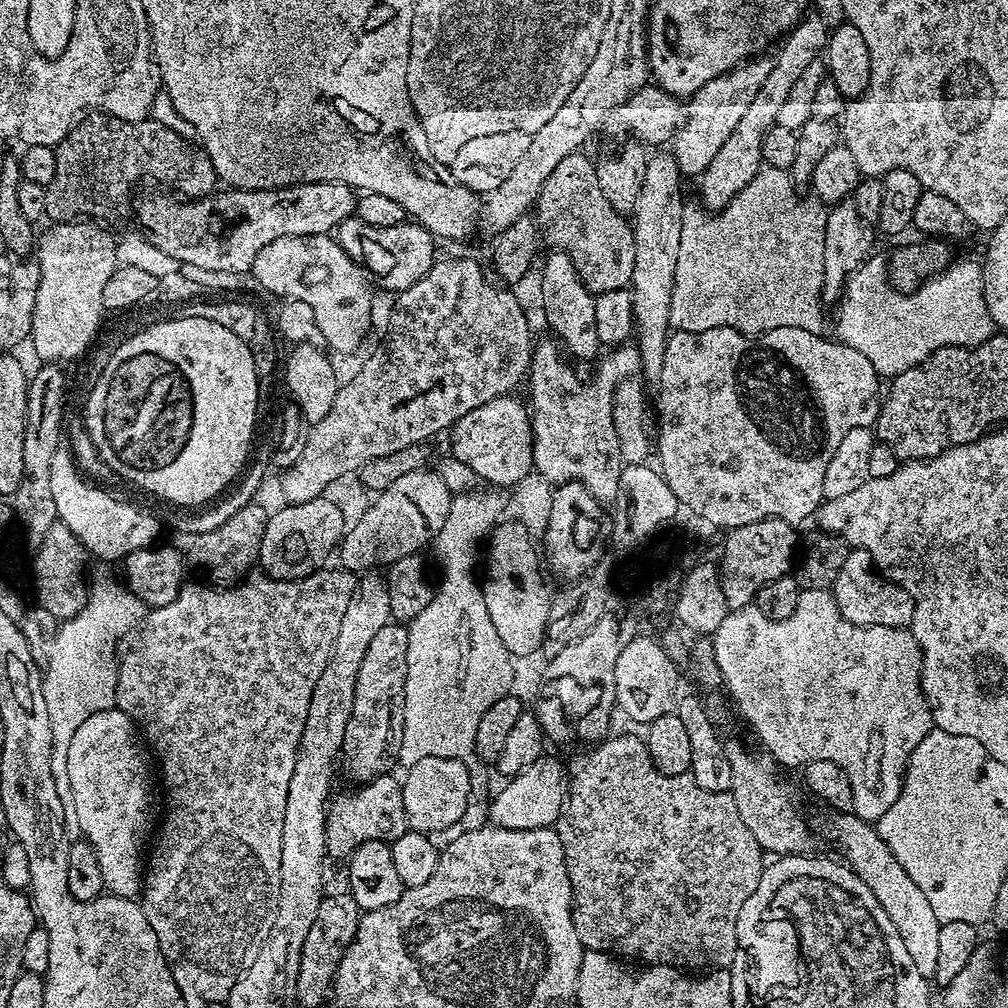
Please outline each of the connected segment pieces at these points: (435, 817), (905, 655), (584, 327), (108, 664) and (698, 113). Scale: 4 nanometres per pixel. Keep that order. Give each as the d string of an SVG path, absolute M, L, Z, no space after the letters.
M422 758L422 762L407 769L408 777L403 777L401 792L407 827L411 831L439 834L462 818L470 789L470 770L465 766L464 760Z
M828 590L801 591L798 606L794 606L794 614L782 622L768 620L755 606L738 608L729 611L722 624L711 637L712 649L716 665L720 671L723 687L728 687L734 703L740 707L744 720L756 731L758 739L764 743L763 751L777 765L789 764L790 767L799 769L805 764L815 760L829 760L834 762L850 778L852 791L852 812L859 820L875 822L890 810L904 785L904 771L908 768L910 754L914 754L914 746L926 738L928 732L933 731L932 712L924 700L924 692L920 689L920 647L908 628L887 628L886 626L858 626L846 622L836 605L836 597Z
M555 250L547 254L549 256L544 260L544 269L540 272L540 300L544 303L544 320L552 327L551 335L559 341L563 351L573 361L595 361L602 348L598 330L594 330L596 296L586 290L586 286L580 281L580 275L574 270L570 257Z
M96 576L93 580L91 577L88 601L77 616L57 627L56 636L46 652L48 669L43 669L42 683L52 735L52 777L58 790L58 802L65 805L70 797L64 749L70 738L74 738L74 730L78 730L86 718L113 707L118 667L116 643L142 620L140 600L117 577L116 580L112 576Z
M766 56L744 61L731 71L715 76L694 92L683 105L685 118L670 141L670 154L685 177L698 178L704 173L706 166L710 166L723 143L730 138L735 126L738 126L739 119L746 114L747 107L754 102L755 95L770 74L772 63Z

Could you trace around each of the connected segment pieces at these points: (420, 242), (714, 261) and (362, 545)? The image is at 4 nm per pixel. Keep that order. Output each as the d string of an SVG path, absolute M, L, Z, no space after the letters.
M354 214L336 227L334 239L352 263L359 264L374 284L376 279L377 286L385 288L389 294L405 292L410 286L414 286L414 282L421 280L431 270L438 256L437 241L432 233L415 222L379 228L362 222L359 216Z
M768 166L753 178L721 212L709 214L703 207L685 207L682 218L682 242L678 242L678 262L674 270L674 290L670 302L670 322L672 328L682 332L701 332L715 328L737 328L745 334L769 332L782 326L798 326L802 330L820 332L824 316L820 313L822 301L820 291L823 286L823 238L826 234L828 213L825 205L815 199L800 200L797 185L793 184L791 175L783 167Z
M423 470L403 475L381 492L375 493L374 500L376 501L353 524L351 521L350 527L344 533L344 539L338 545L339 567L353 574L368 574L373 570L380 570L398 562L398 558L417 555L421 551L419 548L424 543L425 547L438 534L438 530L442 530L453 495L453 489L448 489L447 482L436 472Z

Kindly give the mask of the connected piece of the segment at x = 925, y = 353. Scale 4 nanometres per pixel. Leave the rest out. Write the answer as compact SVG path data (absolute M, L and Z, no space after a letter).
M872 254L865 260L856 272L853 272L846 285L846 295L839 301L838 309L840 308L840 317L836 320L836 332L839 343L850 346L854 350L858 350L866 358L870 358L870 366L874 366L874 370L880 375L881 378L891 378L902 374L906 370L915 367L916 364L921 364L928 356L932 356L940 348L974 348L991 339L994 335L994 325L990 314L986 310L986 302L984 301L984 278L982 275L982 268L979 263L976 264L960 264L950 266L944 270L939 276L930 281L925 281L915 292L903 294L896 291L892 287L892 282L888 278L888 265L885 257Z

